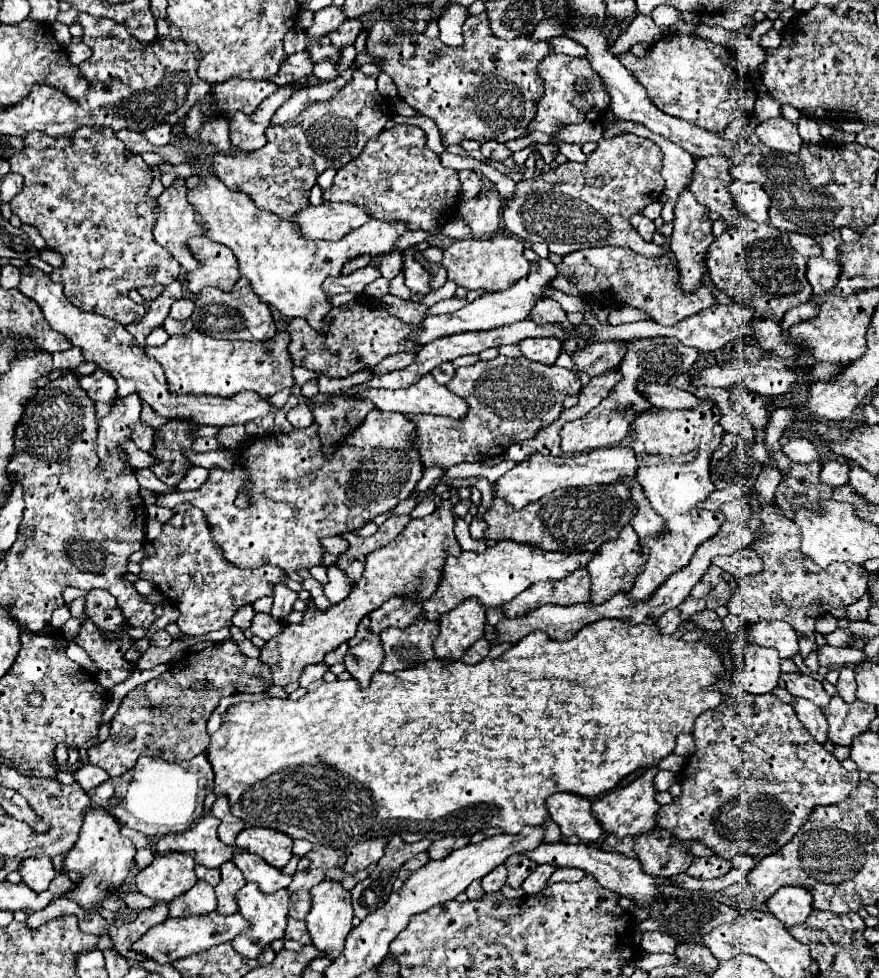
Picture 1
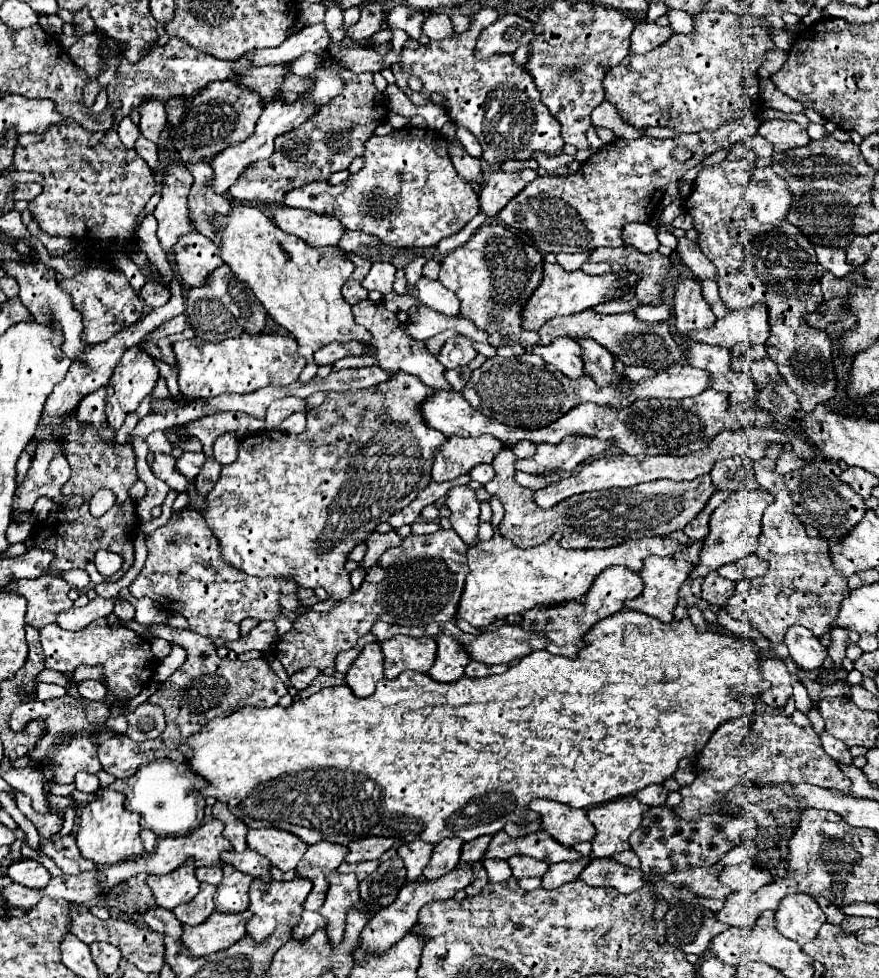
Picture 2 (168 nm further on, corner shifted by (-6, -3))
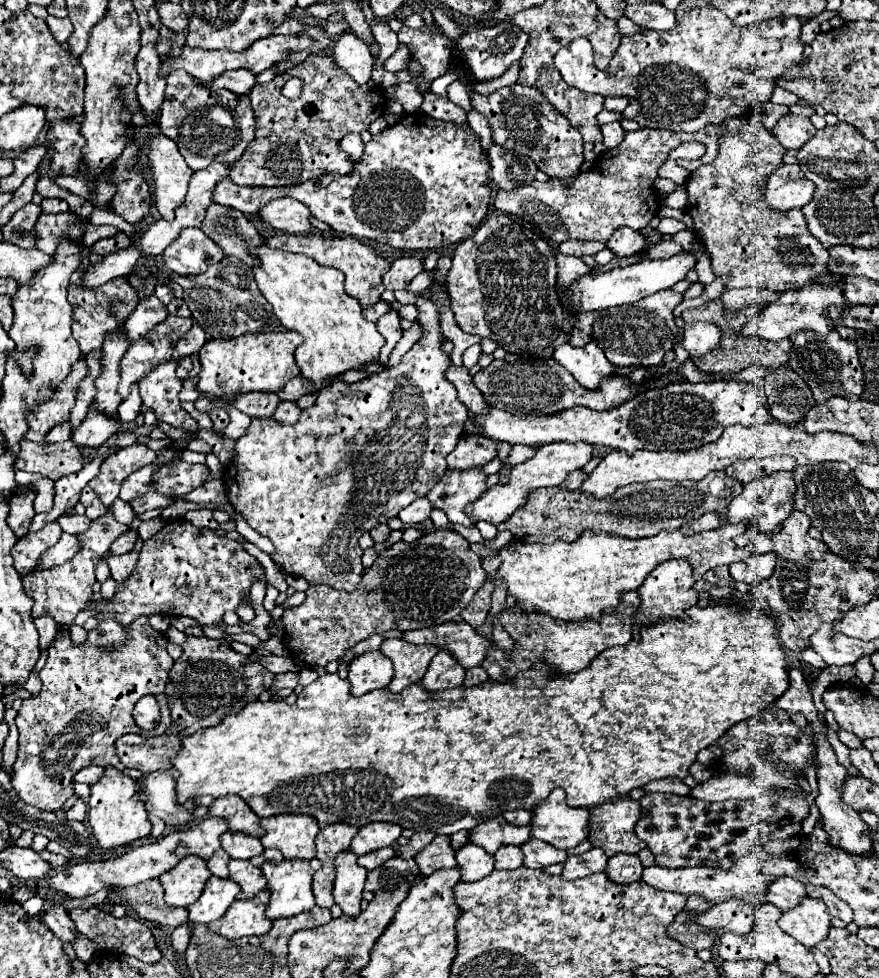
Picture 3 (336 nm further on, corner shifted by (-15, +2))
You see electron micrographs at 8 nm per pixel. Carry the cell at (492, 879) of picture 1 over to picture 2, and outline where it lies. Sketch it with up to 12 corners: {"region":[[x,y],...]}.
{"region":[[483,861],[489,881],[499,883],[511,877],[507,861]]}

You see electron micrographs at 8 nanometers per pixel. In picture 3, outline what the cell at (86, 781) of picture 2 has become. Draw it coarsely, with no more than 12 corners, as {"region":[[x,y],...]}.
{"region":[[100,766],[76,772],[74,780],[84,784],[94,784],[102,778],[104,768]]}

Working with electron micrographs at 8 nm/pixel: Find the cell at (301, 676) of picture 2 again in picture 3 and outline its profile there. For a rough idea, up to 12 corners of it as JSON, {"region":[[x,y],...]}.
{"region":[[284,672],[276,676],[272,690],[296,688],[300,672]]}

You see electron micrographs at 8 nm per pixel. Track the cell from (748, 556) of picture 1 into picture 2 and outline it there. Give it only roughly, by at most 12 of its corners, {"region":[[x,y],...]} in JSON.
{"region":[[755,553],[719,567],[719,575],[739,583],[763,575],[769,567]]}

